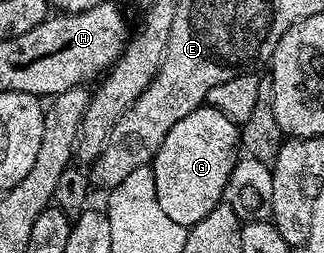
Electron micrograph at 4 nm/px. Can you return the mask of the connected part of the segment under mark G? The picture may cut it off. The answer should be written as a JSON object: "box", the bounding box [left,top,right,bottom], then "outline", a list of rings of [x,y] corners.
{"box":[152,104,240,228],"outline":[[[205,104],[172,126],[152,163],[160,208],[176,224],[187,228],[204,218],[223,199],[226,184],[240,152],[237,123]]]}

